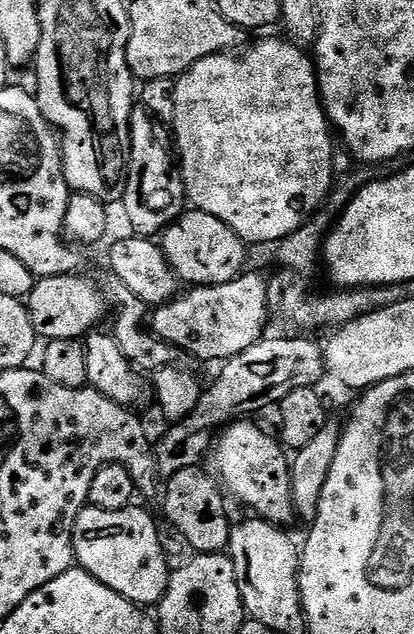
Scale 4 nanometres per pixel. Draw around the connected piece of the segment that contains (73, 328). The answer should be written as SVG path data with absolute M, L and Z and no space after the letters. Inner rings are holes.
M72 274L69 276L44 276L36 279L33 290L26 296L25 303L27 305L27 313L35 327L36 337L42 338L44 341L57 339L79 340L88 334L96 331L100 327L99 324L103 320L103 315L108 315L109 304L105 299L100 285L95 284L91 280L86 280L83 274Z

